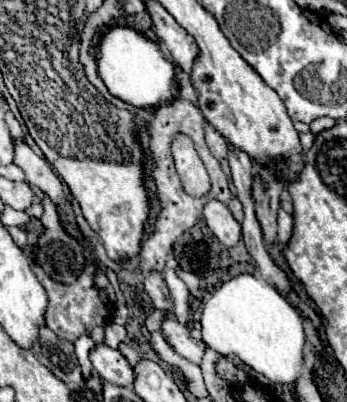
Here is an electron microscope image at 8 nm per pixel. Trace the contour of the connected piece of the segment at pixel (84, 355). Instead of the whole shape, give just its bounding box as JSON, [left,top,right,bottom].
[75,335,95,379]

